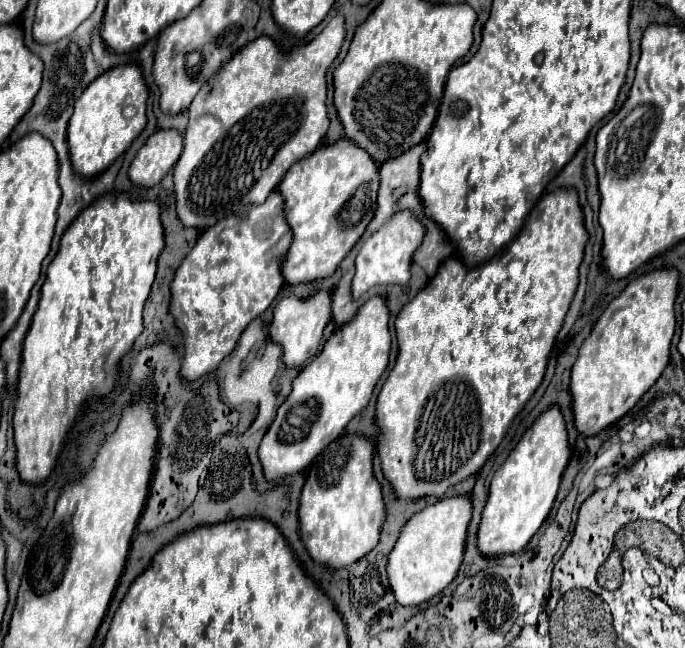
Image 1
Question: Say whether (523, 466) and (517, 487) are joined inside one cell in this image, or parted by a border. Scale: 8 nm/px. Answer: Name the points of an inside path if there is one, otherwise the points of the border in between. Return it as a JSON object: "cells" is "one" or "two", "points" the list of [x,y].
{"cells":"one","points":[[523,477]]}

